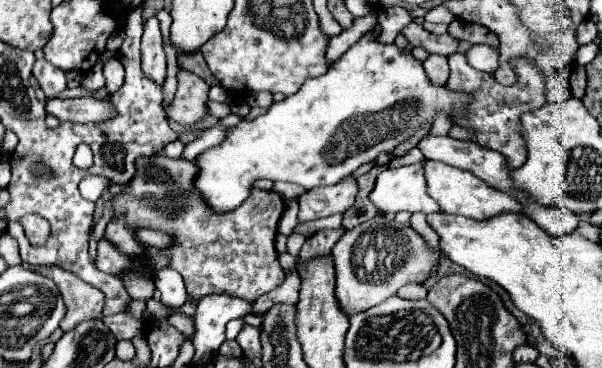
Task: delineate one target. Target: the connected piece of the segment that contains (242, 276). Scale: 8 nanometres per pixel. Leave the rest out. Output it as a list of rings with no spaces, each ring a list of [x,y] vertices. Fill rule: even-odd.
[[[154,154],[140,158],[136,168],[132,182],[122,186],[122,194],[112,200],[114,210],[126,214],[126,228],[130,232],[138,228],[154,228],[166,230],[174,236],[172,248],[150,248],[146,254],[160,252],[168,256],[170,268],[182,274],[190,298],[196,300],[208,294],[230,294],[254,302],[284,282],[286,272],[282,270],[276,254],[278,220],[284,212],[284,198],[280,194],[254,188],[250,198],[236,210],[228,214],[214,214],[196,194],[194,162]]]

